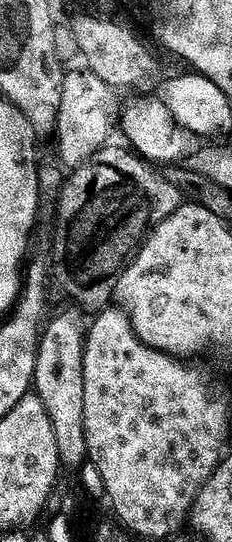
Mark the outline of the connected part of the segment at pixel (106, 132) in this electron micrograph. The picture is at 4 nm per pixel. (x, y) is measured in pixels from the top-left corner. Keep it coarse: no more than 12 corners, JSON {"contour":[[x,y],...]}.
{"contour":[[66,74],[55,139],[68,168],[110,144],[116,90]]}

